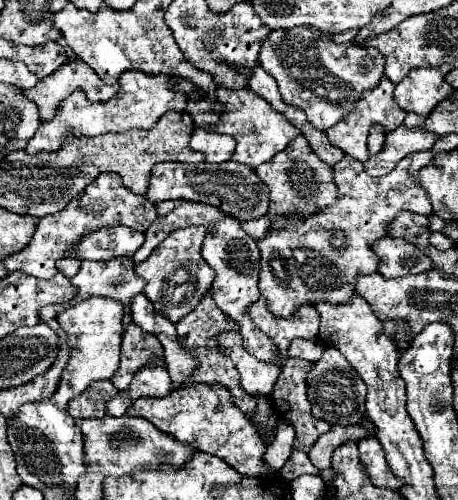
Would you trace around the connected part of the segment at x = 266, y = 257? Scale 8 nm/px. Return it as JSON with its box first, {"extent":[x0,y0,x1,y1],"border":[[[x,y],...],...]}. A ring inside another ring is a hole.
{"extent":[257,150,433,320],"border":[[[429,150],[415,152],[411,156],[405,156],[401,162],[397,162],[397,166],[389,174],[385,174],[381,178],[373,178],[365,172],[365,168],[359,160],[353,160],[351,156],[343,156],[343,160],[337,162],[333,168],[335,184],[339,188],[339,196],[333,206],[313,214],[307,220],[277,220],[275,228],[283,228],[283,230],[275,230],[269,236],[265,236],[263,240],[257,240],[257,246],[261,250],[259,290],[261,290],[261,296],[267,300],[269,312],[277,314],[279,318],[289,320],[289,318],[293,318],[293,312],[297,312],[297,308],[303,304],[309,304],[309,306],[315,306],[317,302],[347,304],[349,298],[355,296],[353,284],[357,282],[357,278],[377,272],[379,260],[373,252],[373,244],[375,244],[375,240],[381,240],[387,236],[389,224],[397,218],[397,214],[405,212],[405,210],[411,210],[417,214],[431,214],[429,196],[417,184],[417,176],[415,176],[431,160],[433,160],[433,154]],[[329,232],[341,232],[345,236],[345,250],[333,248],[333,244],[329,244]]]}

